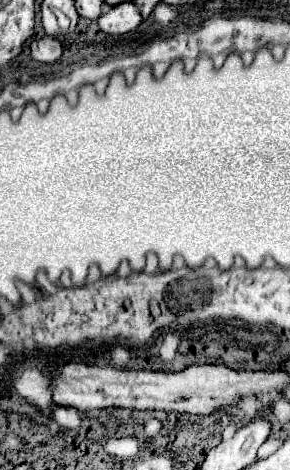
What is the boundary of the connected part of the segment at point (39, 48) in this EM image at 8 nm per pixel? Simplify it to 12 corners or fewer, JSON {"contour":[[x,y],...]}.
{"contour":[[57,38],[31,42],[31,58],[55,62],[63,48]]}

